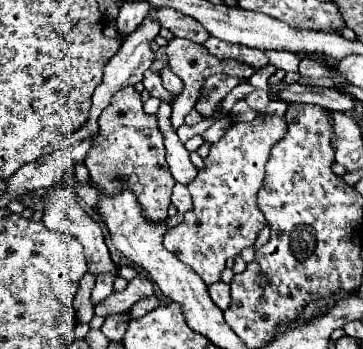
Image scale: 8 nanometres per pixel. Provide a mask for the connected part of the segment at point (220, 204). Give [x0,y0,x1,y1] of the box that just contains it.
[164,115,286,285]

